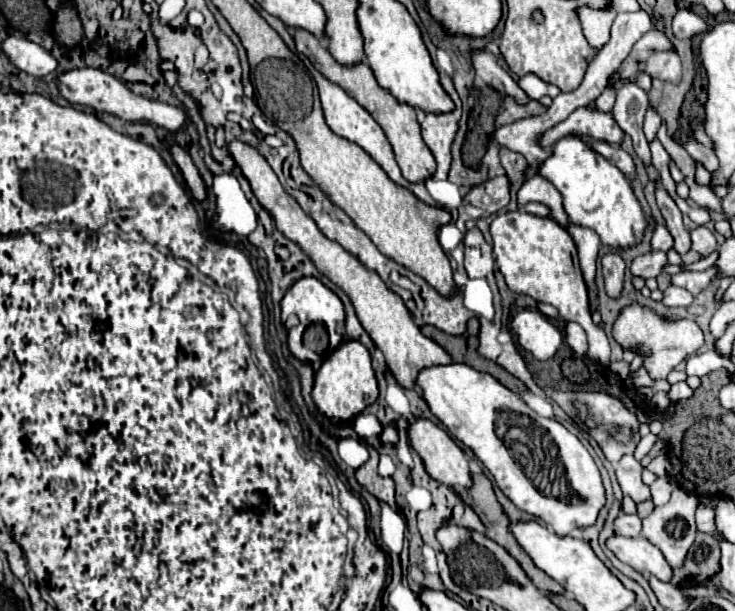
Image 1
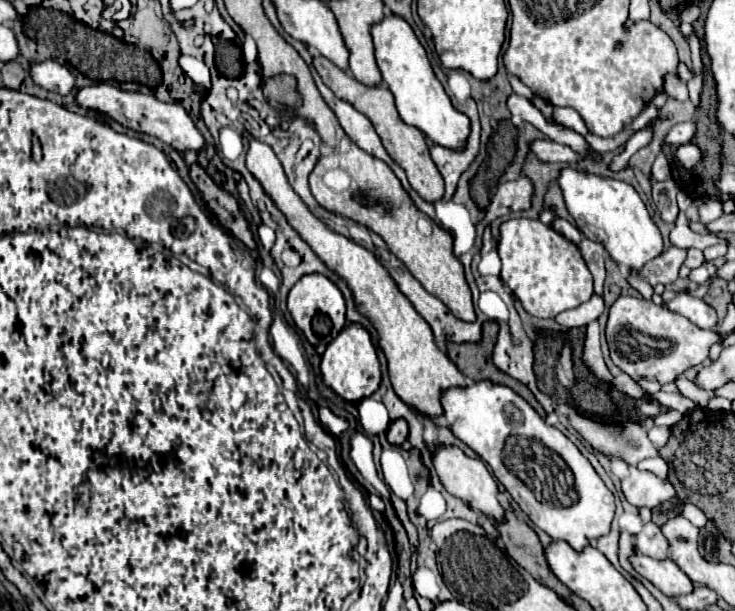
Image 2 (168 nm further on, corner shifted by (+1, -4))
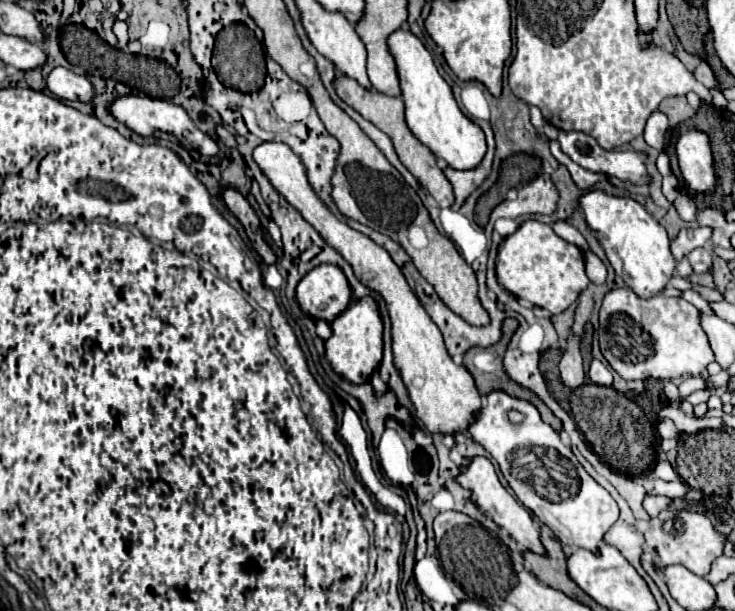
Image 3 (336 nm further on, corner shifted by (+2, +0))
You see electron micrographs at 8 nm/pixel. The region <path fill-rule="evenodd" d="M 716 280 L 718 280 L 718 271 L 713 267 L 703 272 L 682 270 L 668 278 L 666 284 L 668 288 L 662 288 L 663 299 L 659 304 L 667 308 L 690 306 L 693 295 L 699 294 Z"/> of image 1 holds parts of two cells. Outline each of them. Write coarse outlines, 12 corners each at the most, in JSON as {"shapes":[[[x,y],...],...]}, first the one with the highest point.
{"shapes":[[[682,270],[668,278],[668,284],[699,294],[718,280],[718,271]],[[671,284],[662,288],[660,306],[690,306],[693,295],[686,288]]]}

